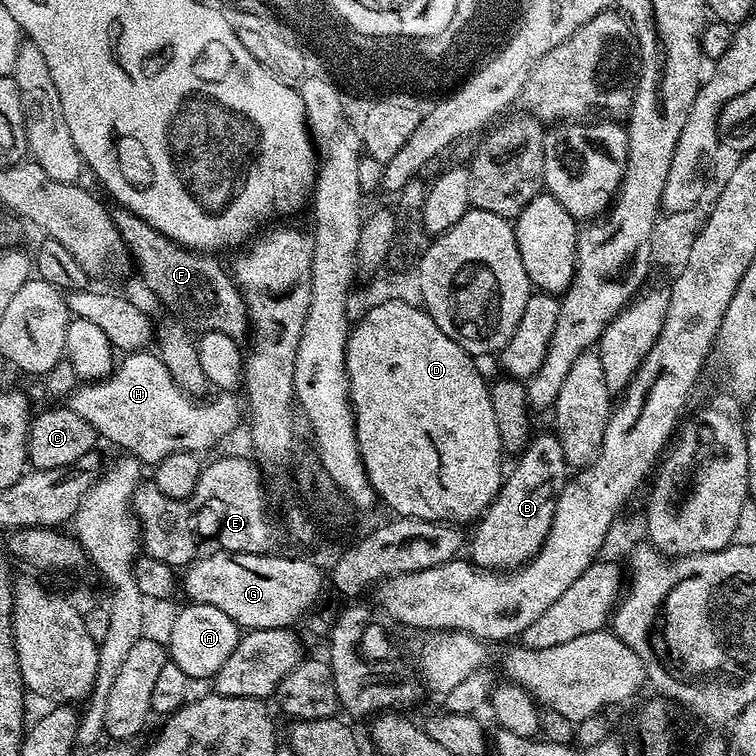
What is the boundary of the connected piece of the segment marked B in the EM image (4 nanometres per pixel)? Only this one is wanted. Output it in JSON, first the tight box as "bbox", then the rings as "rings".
{"bbox":[470,431,570,570],"rings":[[[551,431],[533,435],[517,460],[520,461],[513,466],[512,477],[501,483],[500,493],[475,525],[476,533],[473,536],[471,533],[470,560],[478,568],[515,570],[536,556],[546,542],[546,534],[550,534],[556,500],[570,479],[570,467],[560,439]]]}

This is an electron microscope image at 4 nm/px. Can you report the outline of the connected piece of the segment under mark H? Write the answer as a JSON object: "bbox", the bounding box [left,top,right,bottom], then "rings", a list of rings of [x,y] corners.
{"bbox":[66,350,242,466],"rings":[[[152,350],[130,352],[123,359],[104,379],[81,383],[66,400],[67,408],[74,410],[78,418],[86,418],[93,430],[103,439],[105,436],[110,443],[117,444],[121,453],[135,456],[145,465],[155,466],[175,452],[205,454],[204,452],[210,451],[219,440],[226,439],[239,426],[242,400],[236,394],[220,394],[217,395],[220,396],[217,400],[204,400],[208,398],[197,398],[184,392],[178,382],[174,382],[170,370],[159,355]]]}

